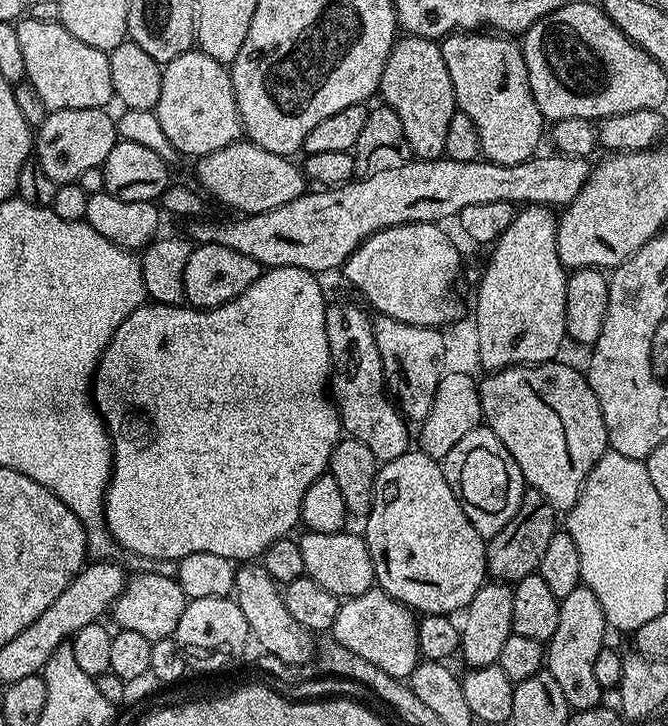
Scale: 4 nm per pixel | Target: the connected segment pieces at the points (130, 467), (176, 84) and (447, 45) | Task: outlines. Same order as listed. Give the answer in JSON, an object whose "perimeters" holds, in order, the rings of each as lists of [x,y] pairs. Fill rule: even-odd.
{"perimeters":[[[[282,266],[281,268],[270,268],[261,271],[260,277],[256,279],[256,287],[242,290],[238,298],[226,302],[217,308],[199,309],[191,306],[177,306],[175,304],[157,304],[155,302],[145,302],[140,307],[134,309],[124,321],[122,326],[113,334],[112,340],[106,346],[106,350],[100,359],[100,365],[96,368],[94,377],[94,403],[96,411],[104,418],[104,423],[108,429],[108,434],[112,438],[112,478],[108,481],[108,493],[104,495],[104,522],[107,535],[112,535],[122,547],[134,555],[140,556],[144,560],[175,560],[180,561],[186,558],[186,554],[218,554],[221,558],[233,562],[252,562],[263,557],[264,551],[269,548],[274,541],[283,540],[289,535],[292,527],[300,524],[300,507],[302,498],[306,498],[306,490],[310,490],[310,482],[314,482],[319,476],[325,475],[330,462],[330,454],[334,446],[342,438],[340,427],[340,414],[336,410],[335,403],[330,395],[330,369],[332,359],[330,358],[330,346],[326,342],[326,299],[324,292],[320,289],[320,284],[313,273],[295,268],[294,266]]],[[[199,50],[184,52],[178,58],[169,60],[163,65],[162,94],[154,111],[158,122],[162,122],[162,130],[166,133],[166,138],[170,138],[170,142],[181,157],[208,156],[214,150],[222,150],[226,146],[235,144],[242,136],[231,71]]],[[[477,30],[453,32],[439,41],[446,70],[450,70],[457,109],[474,122],[483,159],[506,166],[531,160],[537,155],[540,139],[546,136],[545,118],[530,90],[523,47],[512,40],[504,34]]]]}

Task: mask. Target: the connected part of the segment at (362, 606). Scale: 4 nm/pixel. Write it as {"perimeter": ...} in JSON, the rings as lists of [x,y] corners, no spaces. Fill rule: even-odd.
{"perimeter":[[[373,586],[366,594],[349,596],[341,603],[334,618],[334,626],[330,629],[330,636],[346,646],[346,650],[354,650],[358,658],[374,662],[378,670],[386,670],[386,674],[391,676],[407,678],[422,659],[418,650],[417,619],[417,613],[412,609],[390,598],[390,594],[386,594],[378,586]]]}

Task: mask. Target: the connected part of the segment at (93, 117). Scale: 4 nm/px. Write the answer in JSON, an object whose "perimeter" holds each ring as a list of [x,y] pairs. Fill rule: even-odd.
{"perimeter":[[[58,108],[49,111],[46,122],[35,129],[34,158],[56,185],[75,184],[86,170],[103,166],[118,139],[116,120],[110,113],[103,108]]]}

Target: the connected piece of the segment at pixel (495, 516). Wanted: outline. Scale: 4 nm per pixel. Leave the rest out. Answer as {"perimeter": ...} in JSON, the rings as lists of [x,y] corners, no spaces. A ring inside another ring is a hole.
{"perimeter":[[[487,426],[470,430],[470,434],[466,434],[466,438],[462,438],[462,442],[458,442],[458,446],[454,446],[450,454],[446,454],[442,467],[446,482],[450,482],[454,494],[464,506],[466,518],[470,518],[474,530],[478,530],[480,536],[491,538],[498,534],[498,530],[502,530],[502,526],[506,526],[506,522],[510,522],[510,518],[514,518],[526,491],[524,475],[518,462],[514,462],[510,450],[506,450],[506,446],[498,438],[498,434],[494,434]]]}

